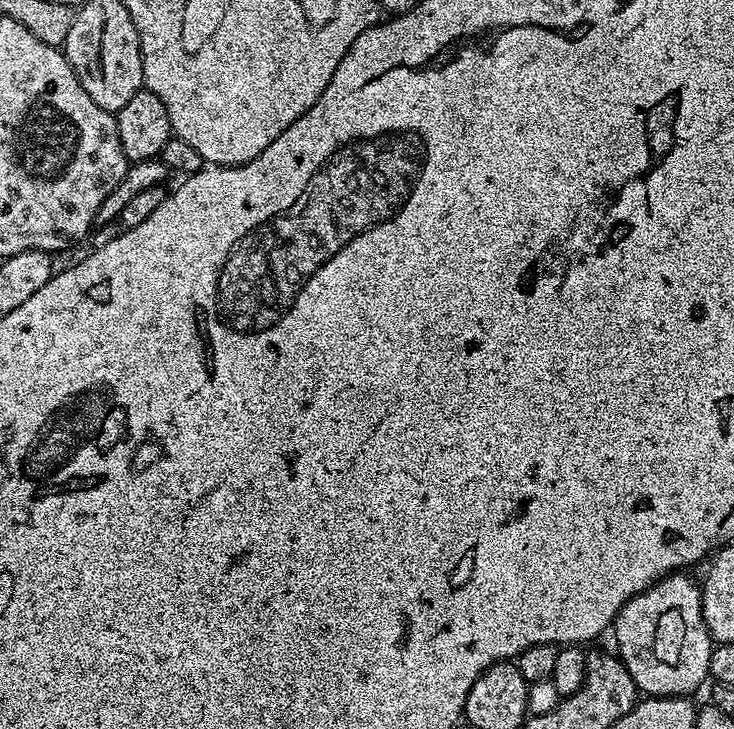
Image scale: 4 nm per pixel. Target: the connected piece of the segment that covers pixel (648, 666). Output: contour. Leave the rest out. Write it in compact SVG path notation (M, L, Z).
M673 574L665 576L656 584L651 584L644 592L638 593L616 615L614 627L618 634L618 655L626 666L630 678L634 678L637 689L645 697L679 696L680 680L689 680L696 684L699 680L709 679L708 667L710 654L714 647L712 635L706 630L706 622L702 618L701 585L696 584L688 574Z

